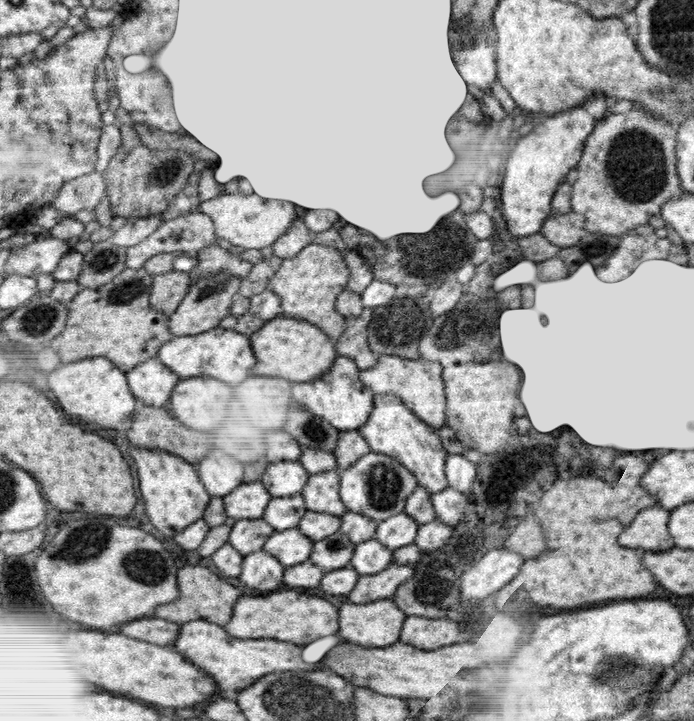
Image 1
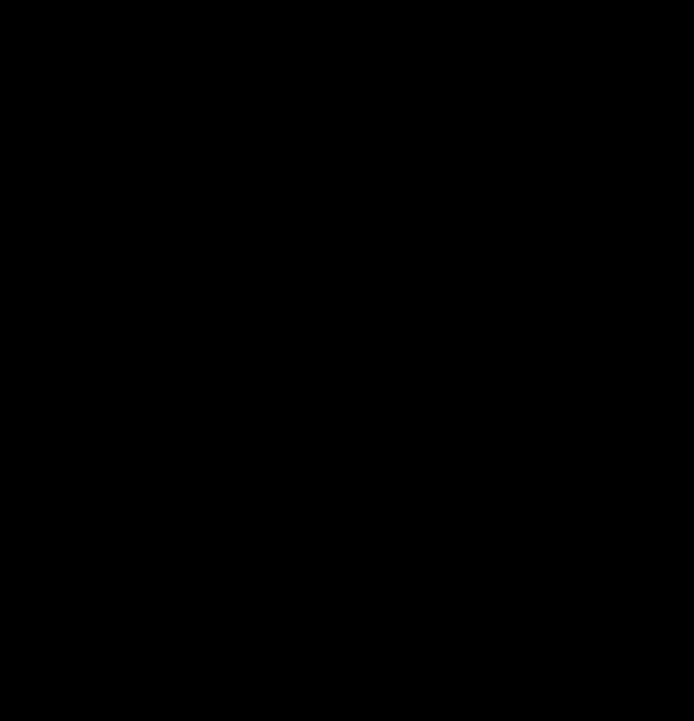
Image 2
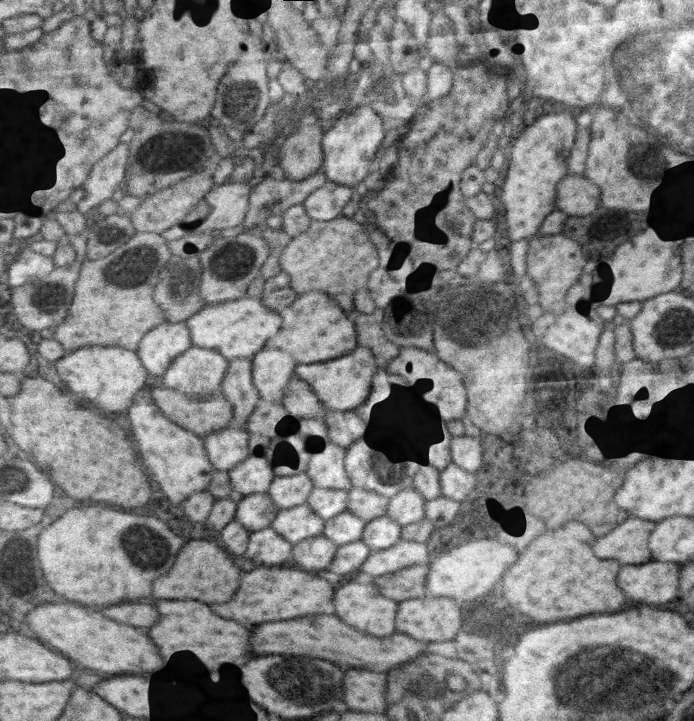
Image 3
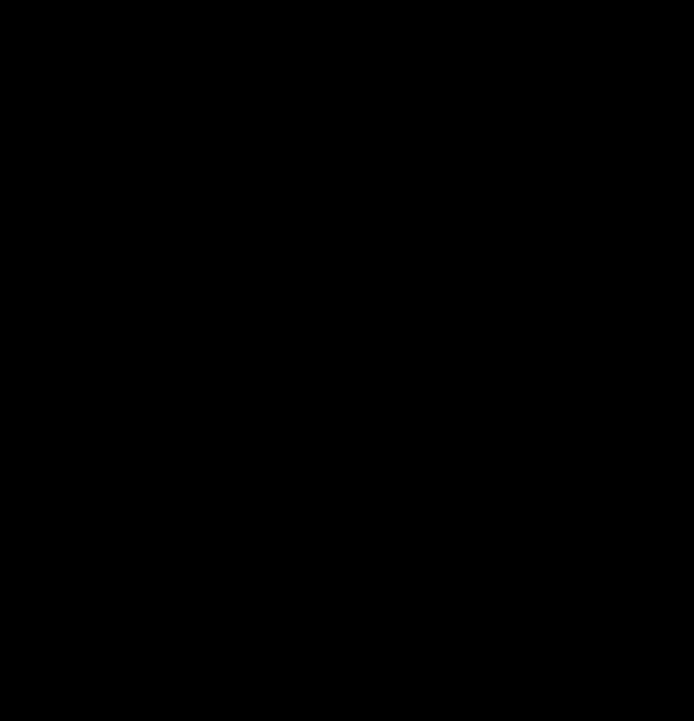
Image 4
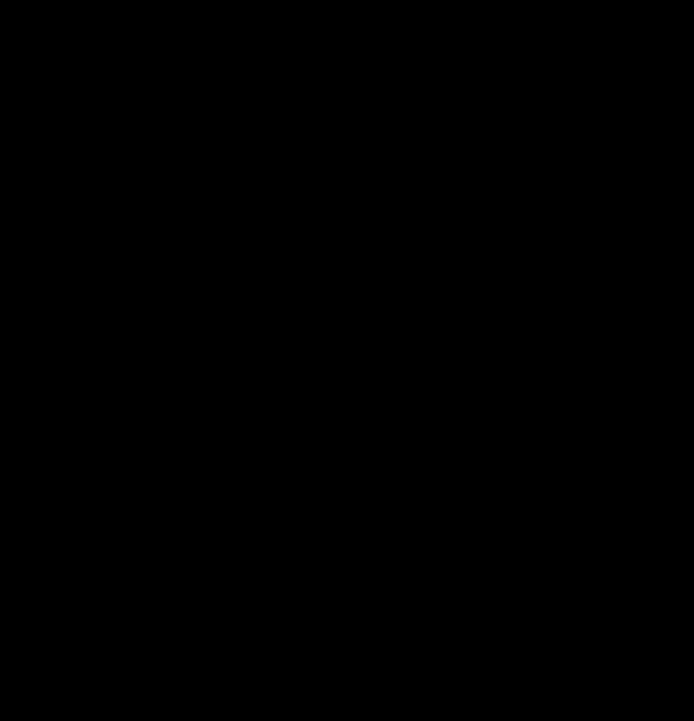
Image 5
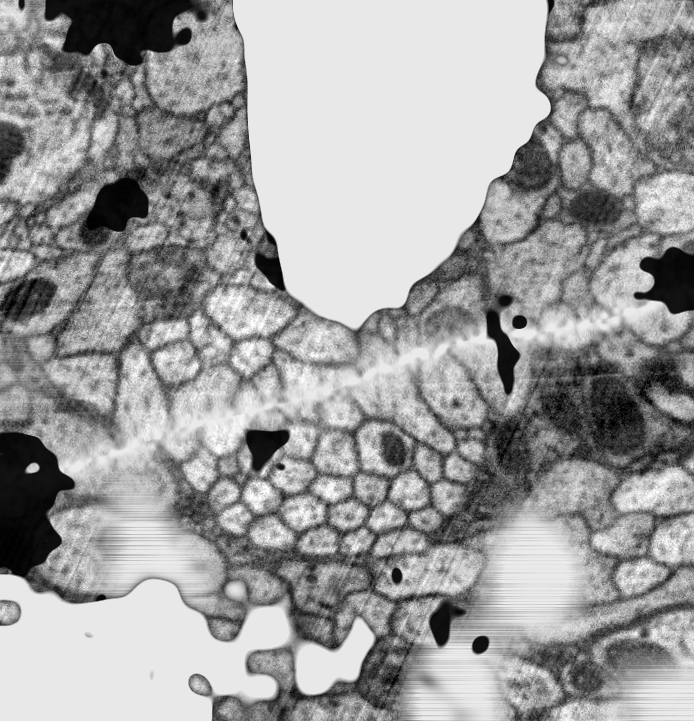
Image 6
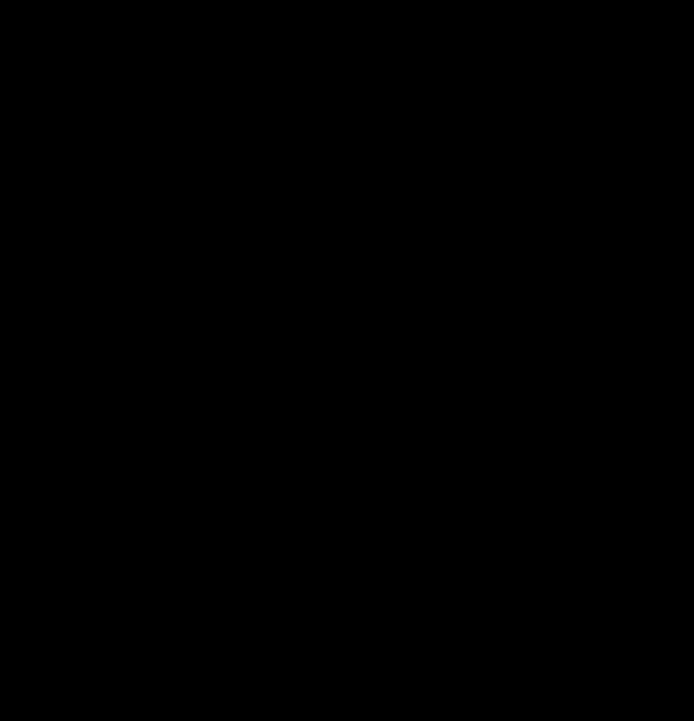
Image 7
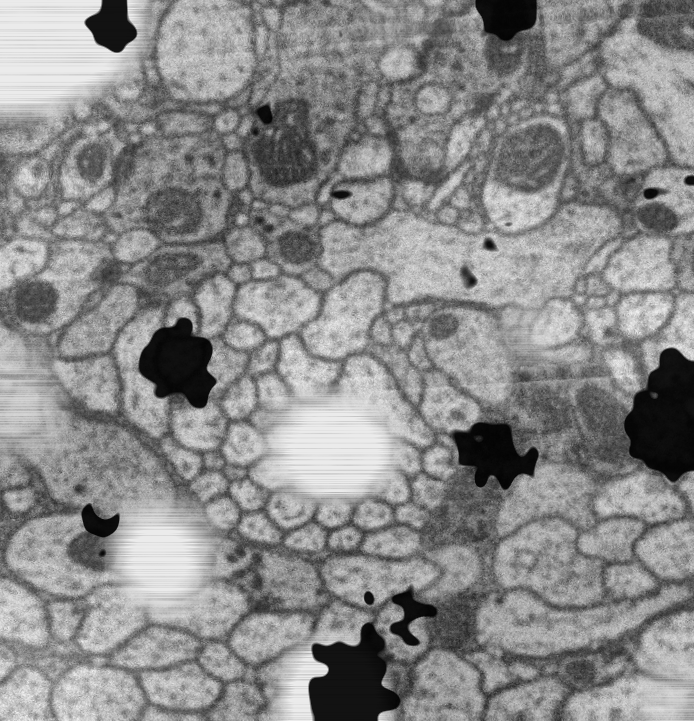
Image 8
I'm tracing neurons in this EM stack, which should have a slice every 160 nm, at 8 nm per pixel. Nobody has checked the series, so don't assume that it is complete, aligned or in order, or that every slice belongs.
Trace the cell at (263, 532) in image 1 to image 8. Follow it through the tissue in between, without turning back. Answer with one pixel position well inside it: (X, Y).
(251, 497)

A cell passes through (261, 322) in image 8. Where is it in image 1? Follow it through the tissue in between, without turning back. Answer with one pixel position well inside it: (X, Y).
(221, 354)

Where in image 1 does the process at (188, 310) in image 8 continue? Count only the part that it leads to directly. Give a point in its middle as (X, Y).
(152, 382)

